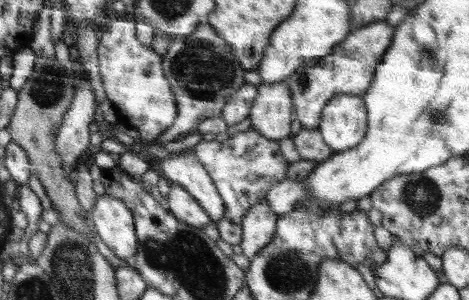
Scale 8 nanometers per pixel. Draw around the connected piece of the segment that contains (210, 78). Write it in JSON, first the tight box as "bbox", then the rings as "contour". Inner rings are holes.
{"bbox":[156,24,246,142],"contour":[[[208,24],[200,25],[194,33],[187,36],[172,36],[171,44],[162,55],[162,67],[168,85],[177,101],[179,114],[156,141],[173,142],[196,132],[200,122],[218,117],[223,113],[227,101],[246,83],[244,70],[232,56],[231,46]]]}

